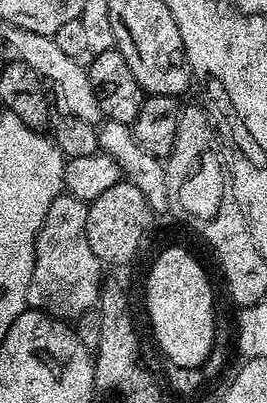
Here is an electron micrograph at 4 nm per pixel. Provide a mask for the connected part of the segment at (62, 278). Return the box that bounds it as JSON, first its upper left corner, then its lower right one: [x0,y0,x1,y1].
[26,194,104,322]

